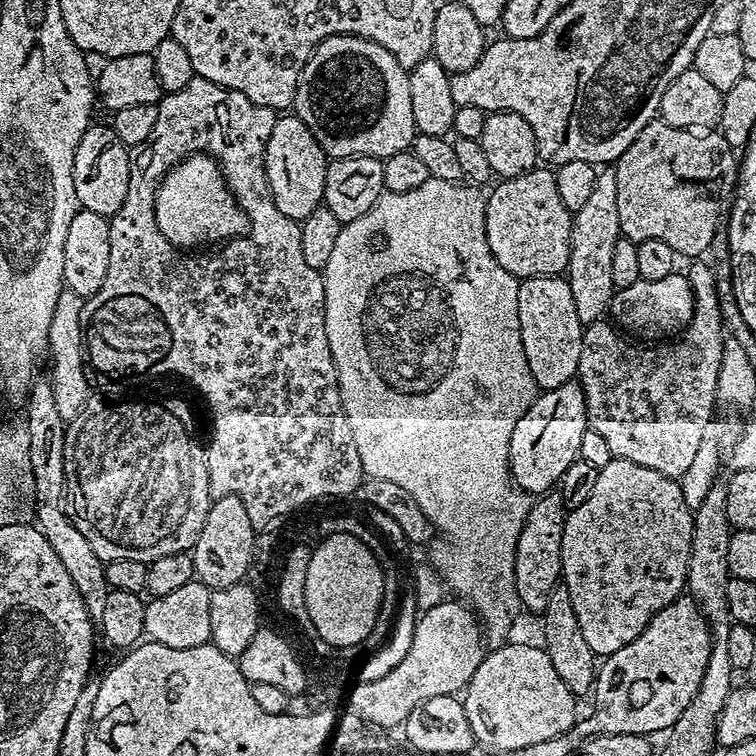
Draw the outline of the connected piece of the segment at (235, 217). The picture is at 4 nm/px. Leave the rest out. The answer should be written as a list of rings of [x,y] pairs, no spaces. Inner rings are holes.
[[[203,154],[187,156],[160,183],[156,192],[156,221],[158,230],[162,230],[169,242],[181,250],[199,249],[203,240],[227,242],[244,235],[248,226],[246,214],[236,204],[224,175],[220,173],[220,165]]]

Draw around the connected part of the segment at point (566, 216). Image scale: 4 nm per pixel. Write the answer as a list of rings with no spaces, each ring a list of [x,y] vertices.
[[[537,166],[530,169],[526,174],[518,174],[509,180],[501,179],[500,185],[491,193],[487,193],[484,209],[486,210],[486,242],[490,246],[490,254],[494,254],[494,258],[498,262],[498,266],[502,266],[502,270],[506,270],[512,276],[525,280],[526,278],[538,278],[539,276],[559,276],[567,273],[568,259],[570,258],[570,234],[572,233],[573,213],[568,211],[568,207],[562,202],[562,197],[558,194],[558,186],[556,185],[556,173],[551,167]]]

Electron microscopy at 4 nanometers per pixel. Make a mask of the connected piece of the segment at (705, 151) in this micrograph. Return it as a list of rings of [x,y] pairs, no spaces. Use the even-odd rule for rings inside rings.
[[[657,118],[642,126],[638,138],[630,142],[627,150],[616,159],[614,167],[618,178],[618,222],[621,237],[637,242],[658,238],[658,242],[666,242],[666,246],[670,246],[677,257],[703,257],[700,255],[711,246],[712,239],[716,236],[716,227],[719,224],[721,227],[726,205],[736,186],[738,156],[730,142],[726,142],[726,138],[716,130],[699,132],[675,128]]]

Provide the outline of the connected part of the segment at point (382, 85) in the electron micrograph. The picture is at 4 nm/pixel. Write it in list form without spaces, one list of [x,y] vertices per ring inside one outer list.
[[[331,36],[312,51],[312,56],[302,70],[296,93],[292,99],[294,115],[302,122],[306,122],[310,134],[314,134],[314,138],[318,138],[318,146],[322,146],[324,153],[332,160],[341,160],[347,156],[374,156],[382,162],[390,154],[409,151],[418,135],[414,126],[414,110],[410,103],[410,78],[408,74],[409,69],[403,68],[398,62],[398,58],[394,58],[394,54],[390,50],[386,50],[386,46],[378,46],[378,42],[367,40],[361,36]]]

